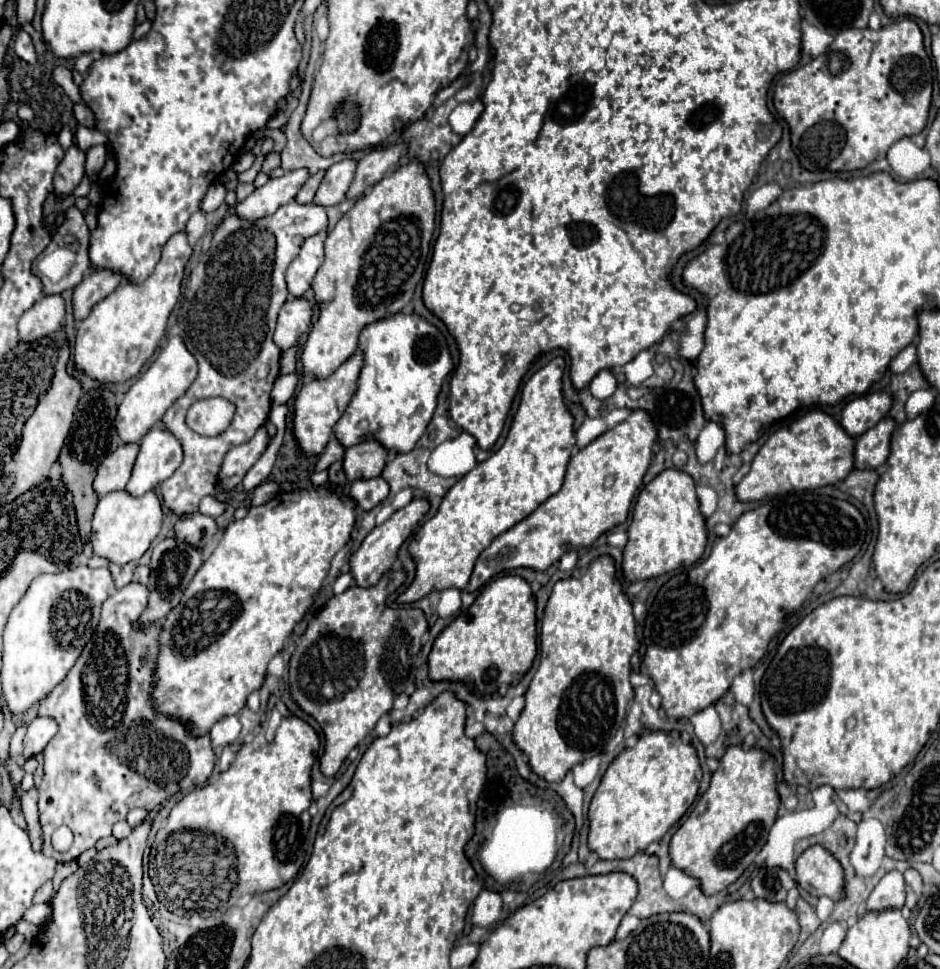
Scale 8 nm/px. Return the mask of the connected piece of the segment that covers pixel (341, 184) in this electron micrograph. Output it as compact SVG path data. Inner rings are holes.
M352 158L336 162L332 168L328 168L312 202L322 204L322 206L334 206L334 204L342 202L352 184L354 170L356 170L356 160L352 160Z

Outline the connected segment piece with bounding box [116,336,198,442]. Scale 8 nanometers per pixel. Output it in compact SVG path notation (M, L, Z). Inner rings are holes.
M172 336L168 338L168 342L160 348L158 358L150 364L150 368L132 384L132 388L126 392L122 404L118 406L118 414L116 414L116 428L118 434L122 438L122 442L140 442L140 438L154 428L156 424L160 424L164 412L174 404L176 398L180 398L188 386L194 382L196 378L196 358L192 358L192 354L188 352L188 348L184 346L184 340L180 336Z

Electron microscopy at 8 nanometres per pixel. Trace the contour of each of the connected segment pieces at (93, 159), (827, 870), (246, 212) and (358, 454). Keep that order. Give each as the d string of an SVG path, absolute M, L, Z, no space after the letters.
M98 144L98 146L90 148L86 152L86 170L88 170L88 174L100 172L104 168L104 160L106 160L106 146L104 144Z
M816 844L806 848L796 860L796 882L810 896L828 896L838 900L842 896L844 872L840 862Z
M296 168L280 178L270 178L264 186L256 188L244 202L236 204L236 214L242 218L262 218L276 212L280 206L294 200L300 186L310 178L308 168Z
M378 440L360 442L346 450L344 454L344 472L348 480L358 478L374 478L380 476L386 466L388 450Z

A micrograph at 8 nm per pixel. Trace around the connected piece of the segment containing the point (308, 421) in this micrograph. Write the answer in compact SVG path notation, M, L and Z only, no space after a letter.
M356 350L328 378L304 378L302 390L294 402L294 436L306 456L324 452L324 446L332 438L332 426L336 424L336 418L344 414L344 406L348 406L348 398L352 398L352 390L356 390L356 374L360 374L360 362L364 362L364 354Z

